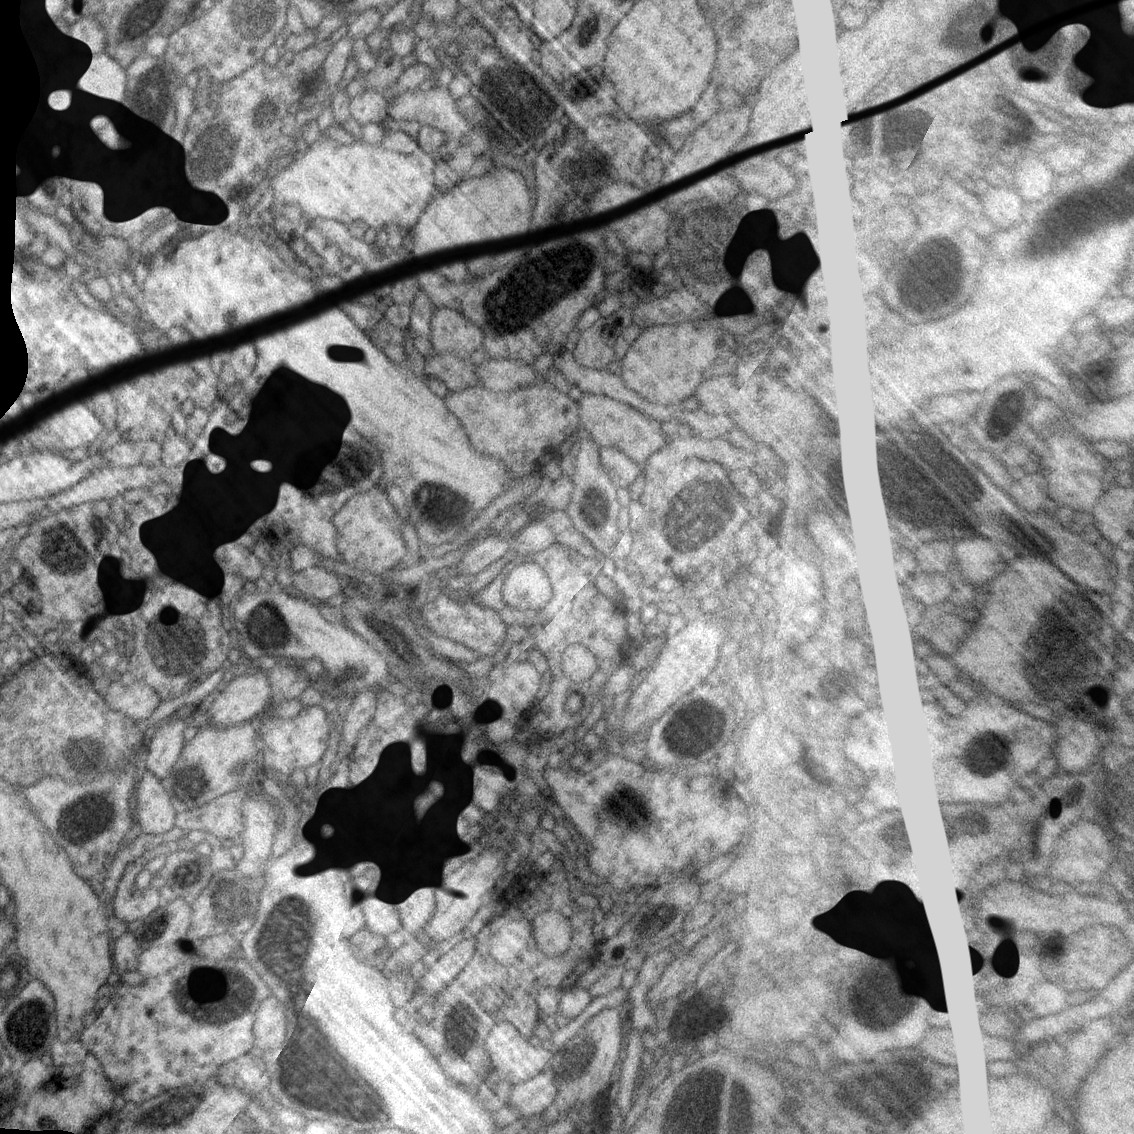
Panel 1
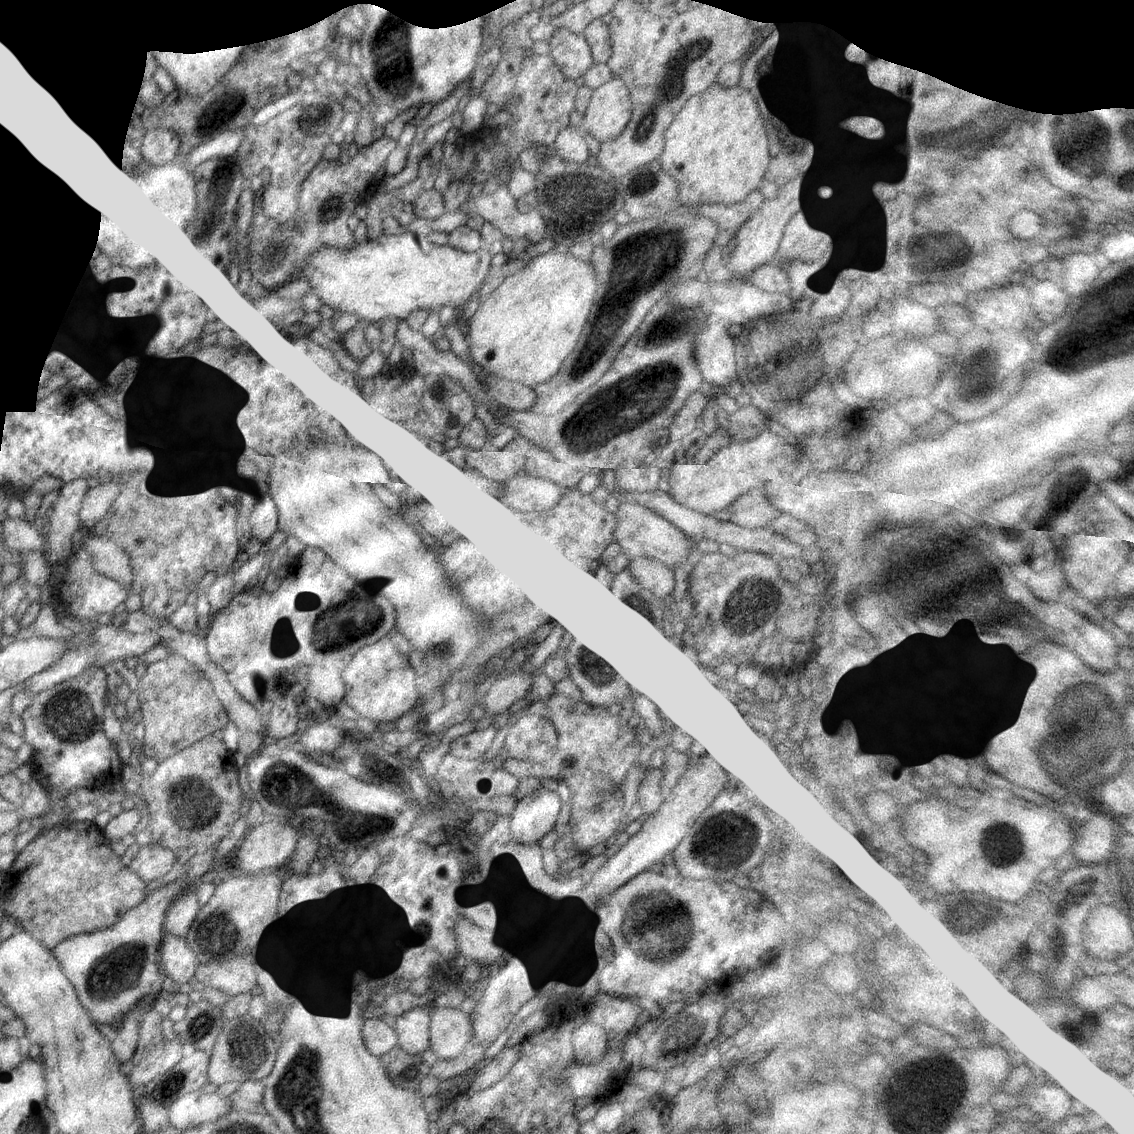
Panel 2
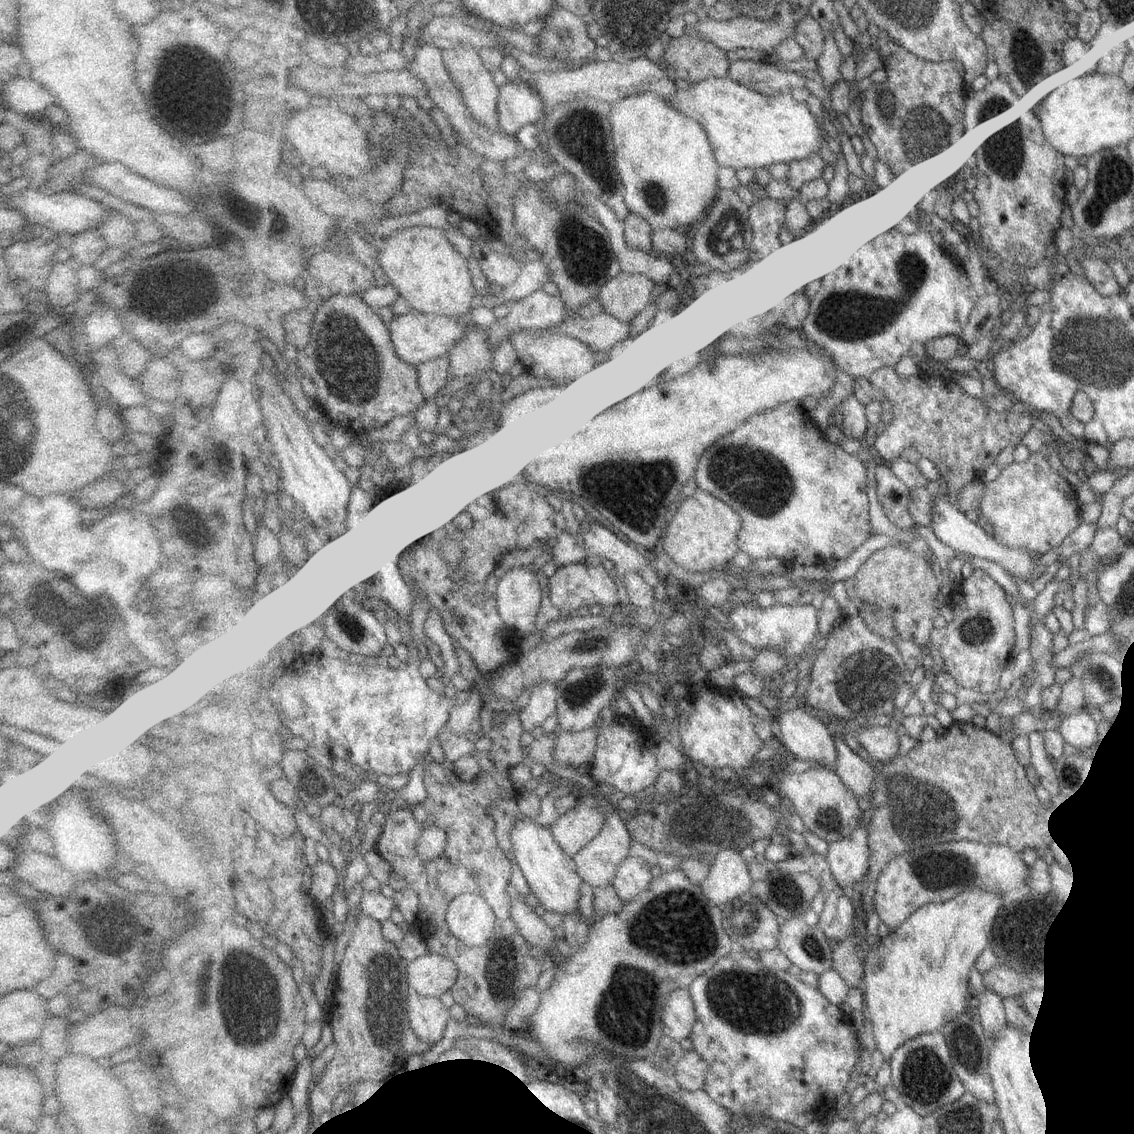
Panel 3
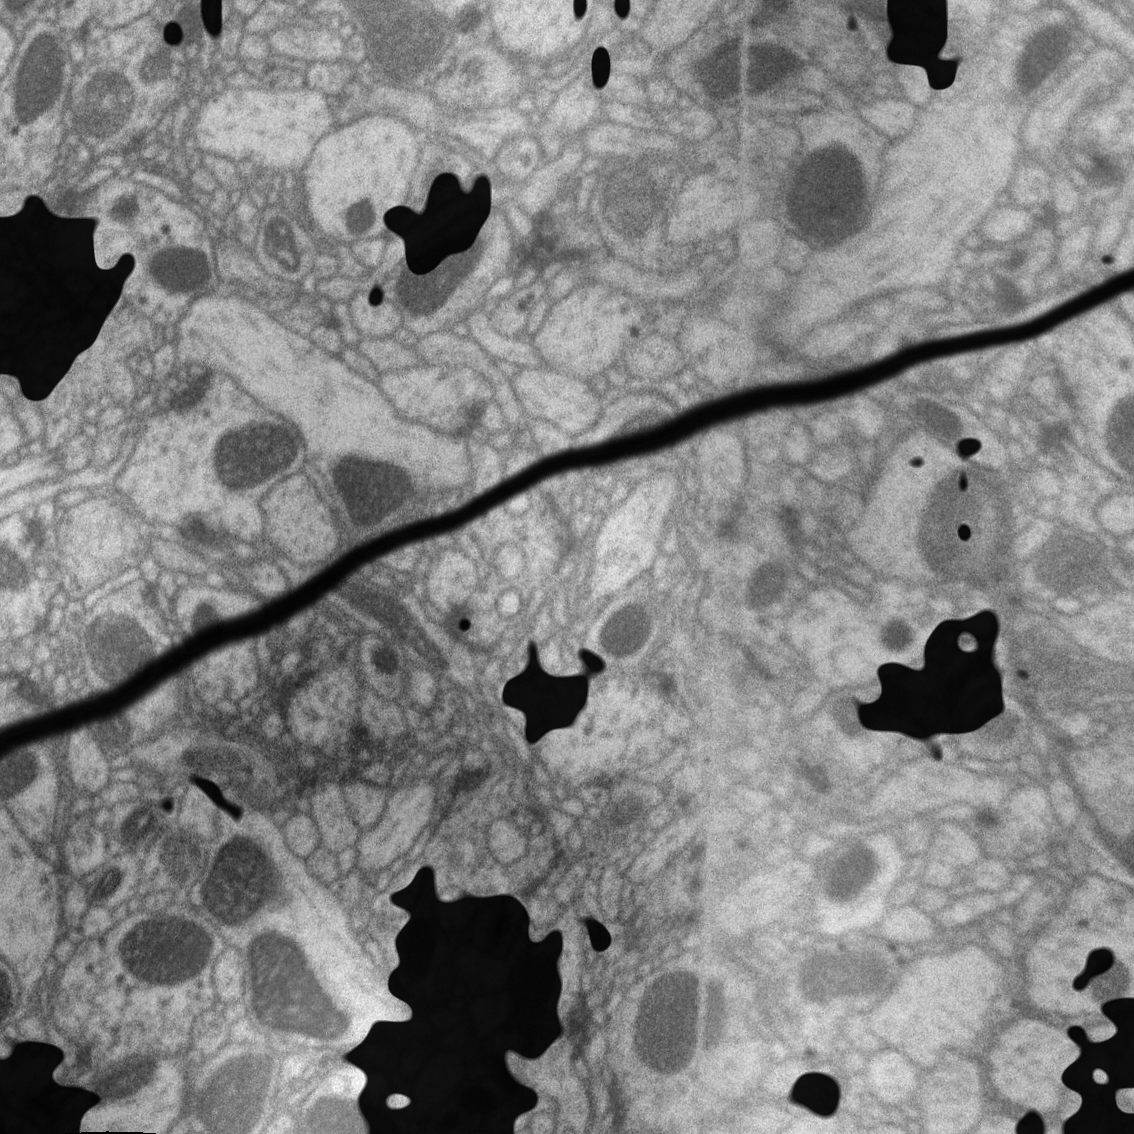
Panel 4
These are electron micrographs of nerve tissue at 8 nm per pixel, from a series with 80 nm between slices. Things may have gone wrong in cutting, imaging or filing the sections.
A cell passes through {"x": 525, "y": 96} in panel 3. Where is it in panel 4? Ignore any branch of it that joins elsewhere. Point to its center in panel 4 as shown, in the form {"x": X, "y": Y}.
{"x": 515, "y": 161}

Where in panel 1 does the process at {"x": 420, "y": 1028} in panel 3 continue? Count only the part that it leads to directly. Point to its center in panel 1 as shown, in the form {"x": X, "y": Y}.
{"x": 529, "y": 1098}

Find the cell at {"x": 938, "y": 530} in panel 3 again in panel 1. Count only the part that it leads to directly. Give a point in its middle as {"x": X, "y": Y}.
{"x": 30, "y": 478}

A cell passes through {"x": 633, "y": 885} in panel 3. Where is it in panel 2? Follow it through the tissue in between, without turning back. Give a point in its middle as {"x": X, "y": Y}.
{"x": 376, "y": 1036}

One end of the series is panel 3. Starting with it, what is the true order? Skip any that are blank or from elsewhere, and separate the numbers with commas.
3, 4, 1, 2

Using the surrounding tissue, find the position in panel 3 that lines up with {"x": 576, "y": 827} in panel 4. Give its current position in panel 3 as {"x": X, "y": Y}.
{"x": 360, "y": 815}

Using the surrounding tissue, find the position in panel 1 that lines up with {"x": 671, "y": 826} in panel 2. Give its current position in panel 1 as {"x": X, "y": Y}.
{"x": 651, "y": 710}

